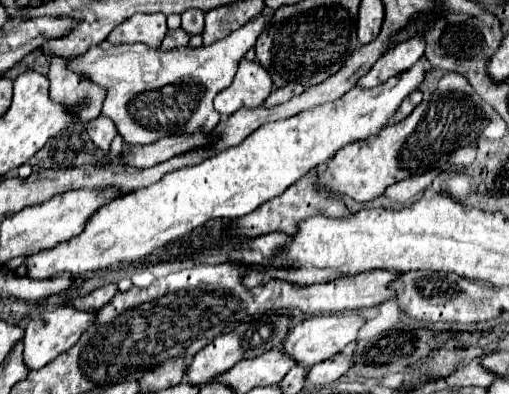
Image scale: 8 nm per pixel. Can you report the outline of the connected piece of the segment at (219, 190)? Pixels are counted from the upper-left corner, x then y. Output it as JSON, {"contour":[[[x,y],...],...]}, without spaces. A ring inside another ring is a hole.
{"contour":[[[426,57],[418,59],[406,73],[390,77],[386,85],[374,89],[358,89],[356,85],[346,97],[330,105],[318,105],[318,109],[262,125],[240,145],[228,147],[198,165],[166,173],[158,183],[126,193],[126,197],[118,197],[118,201],[110,201],[110,205],[102,205],[80,235],[58,243],[50,251],[26,257],[28,277],[50,279],[58,273],[86,275],[124,261],[140,261],[140,255],[160,253],[168,243],[190,235],[210,219],[236,219],[252,213],[268,199],[286,191],[310,169],[322,167],[338,149],[366,137],[376,137],[396,113],[398,105],[424,81],[424,65]]]}

